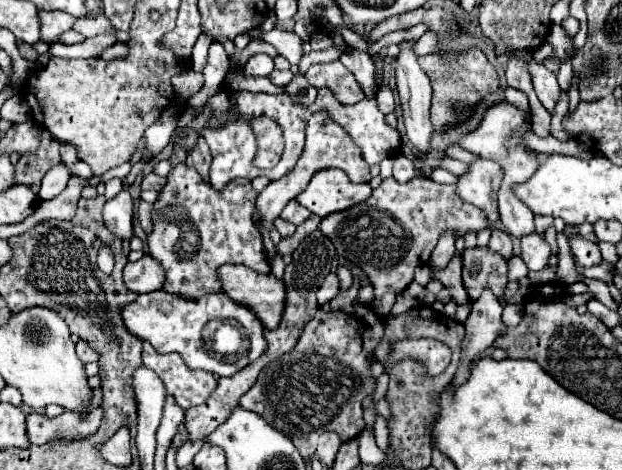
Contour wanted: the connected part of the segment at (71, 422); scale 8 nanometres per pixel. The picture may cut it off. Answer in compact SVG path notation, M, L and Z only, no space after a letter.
M93 395L93 403L87 413L79 415L75 411L65 411L59 417L47 417L41 413L27 413L25 415L25 431L29 443L43 445L49 441L55 441L57 437L65 439L81 439L85 435L91 435L97 431L101 423L101 407L99 407L99 395Z

